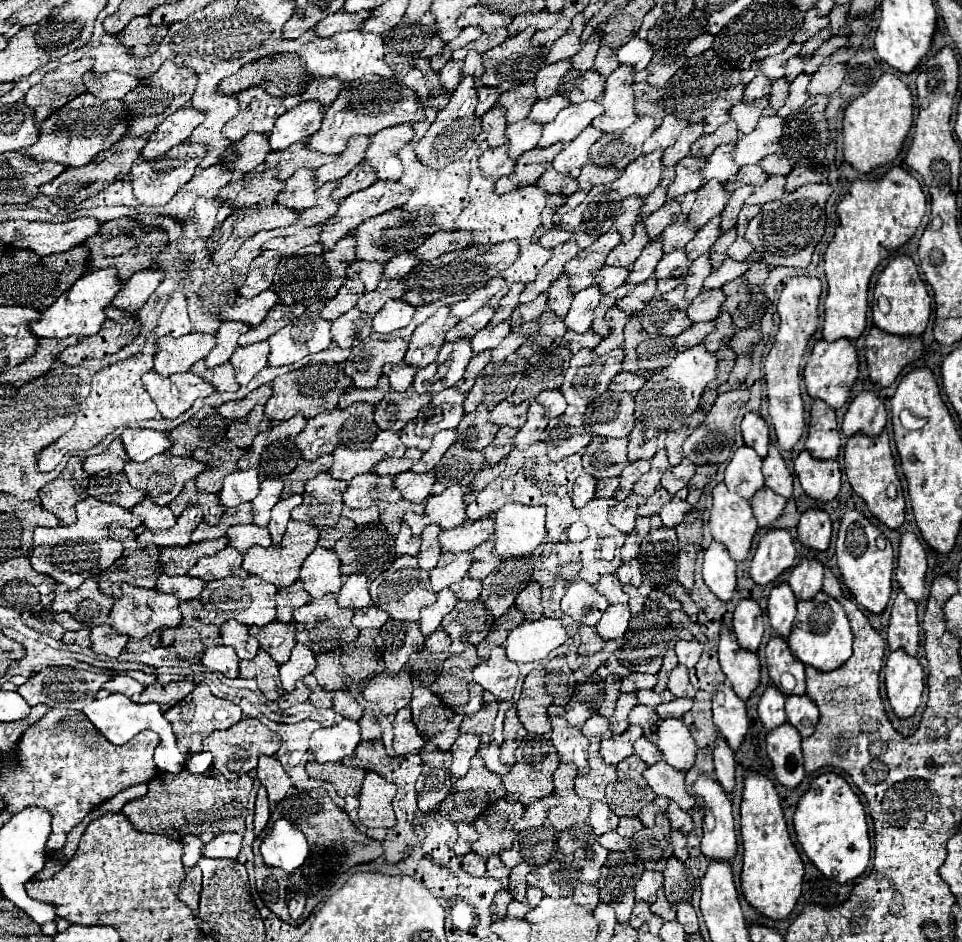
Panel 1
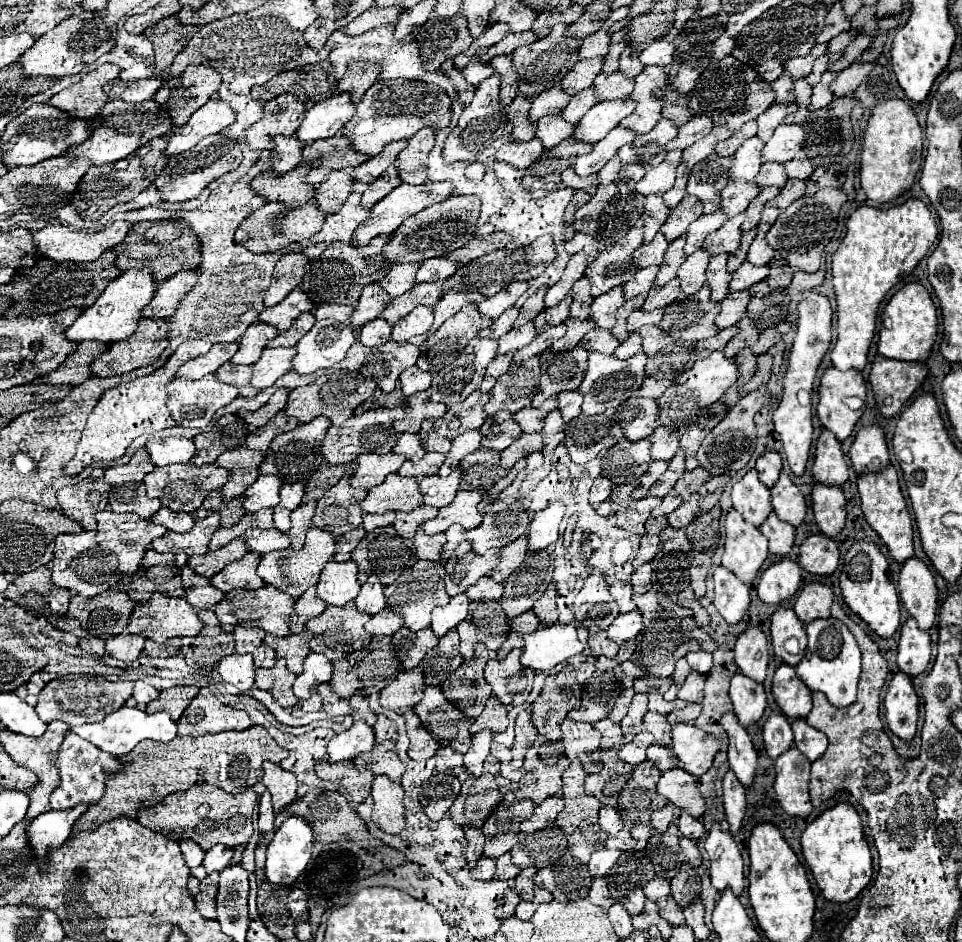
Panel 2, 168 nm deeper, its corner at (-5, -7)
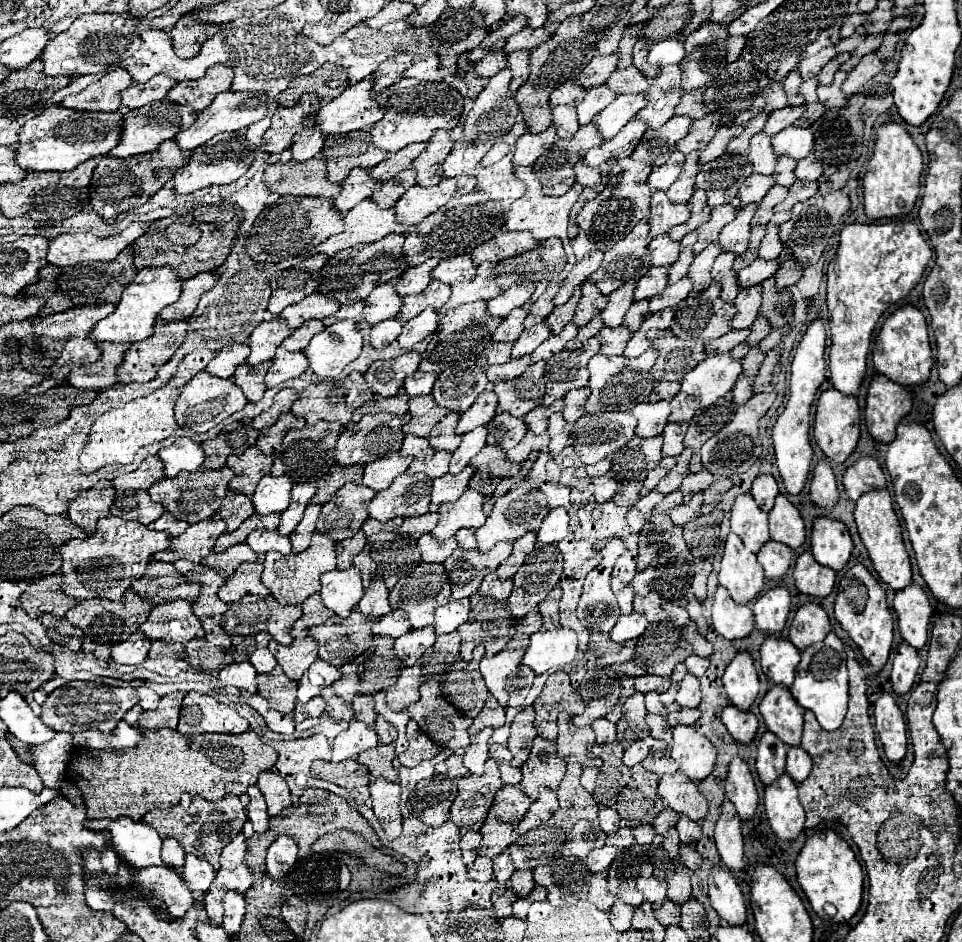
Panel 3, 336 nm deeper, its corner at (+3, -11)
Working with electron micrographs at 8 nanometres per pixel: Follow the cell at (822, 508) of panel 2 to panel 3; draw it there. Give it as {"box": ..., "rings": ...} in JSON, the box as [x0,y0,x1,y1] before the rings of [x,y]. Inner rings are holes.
{"box":[811,516,853,570],"rings":[[[827,516],[815,518],[811,530],[811,554],[819,564],[841,570],[847,564],[851,550],[853,542],[843,522]]]}

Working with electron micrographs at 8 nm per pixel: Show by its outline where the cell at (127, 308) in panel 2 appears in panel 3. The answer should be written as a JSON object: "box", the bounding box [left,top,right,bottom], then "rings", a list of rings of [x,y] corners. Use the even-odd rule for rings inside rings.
{"box":[87,266,181,342],"rings":[[[163,266],[163,268],[143,268],[137,272],[135,280],[123,288],[121,300],[111,312],[111,316],[99,320],[93,330],[87,334],[91,342],[139,342],[153,334],[153,324],[157,322],[157,314],[163,310],[163,306],[173,304],[181,294],[181,282],[177,280],[175,270]]]}

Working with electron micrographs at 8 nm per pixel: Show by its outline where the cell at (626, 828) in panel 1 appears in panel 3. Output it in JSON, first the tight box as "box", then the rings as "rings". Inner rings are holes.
{"box":[632,825,655,845],"rings":[[[639,825],[632,829],[632,834],[639,844],[649,845],[653,842],[655,837],[655,831],[653,826],[650,825]]]}

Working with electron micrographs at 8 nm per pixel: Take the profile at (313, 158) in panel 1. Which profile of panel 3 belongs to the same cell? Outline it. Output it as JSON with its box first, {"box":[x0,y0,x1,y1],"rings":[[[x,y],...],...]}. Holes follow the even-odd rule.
{"box":[325,132,387,182],"rings":[[[355,132],[329,136],[325,140],[325,164],[327,164],[327,180],[329,182],[341,182],[343,176],[347,176],[353,168],[373,168],[377,162],[385,160],[387,152],[379,152],[369,132],[363,132],[361,136]]]}

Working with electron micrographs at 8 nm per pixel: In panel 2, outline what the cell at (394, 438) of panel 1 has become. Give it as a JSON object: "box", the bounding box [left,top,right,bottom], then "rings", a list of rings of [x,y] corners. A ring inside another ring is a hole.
{"box":[393,434,425,462],"rings":[[[401,434],[397,446],[393,448],[393,452],[405,454],[411,462],[419,462],[419,460],[425,456],[425,450],[423,450],[423,446],[421,446],[419,434]]]}

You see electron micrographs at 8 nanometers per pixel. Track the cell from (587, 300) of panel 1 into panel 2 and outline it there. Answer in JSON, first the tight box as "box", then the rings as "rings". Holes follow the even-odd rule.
{"box":[591,288,625,328],"rings":[[[623,288],[609,290],[603,296],[597,296],[593,300],[591,320],[597,322],[597,328],[613,328],[615,326],[615,314],[623,304],[625,304]]]}

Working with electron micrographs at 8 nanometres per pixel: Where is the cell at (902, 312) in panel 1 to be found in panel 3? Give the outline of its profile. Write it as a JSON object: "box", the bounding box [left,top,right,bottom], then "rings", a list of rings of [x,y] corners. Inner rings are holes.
{"box":[873,304,933,386],"rings":[[[905,304],[887,316],[887,320],[879,330],[879,346],[883,350],[873,350],[873,364],[877,372],[885,374],[893,382],[901,382],[903,386],[923,384],[929,378],[933,364],[929,330],[927,330],[927,320],[917,306]]]}

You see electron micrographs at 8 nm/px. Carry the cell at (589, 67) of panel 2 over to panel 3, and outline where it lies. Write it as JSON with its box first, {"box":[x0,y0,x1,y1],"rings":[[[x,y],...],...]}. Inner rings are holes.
{"box":[575,54,617,90],"rings":[[[611,54],[611,56],[595,56],[581,70],[581,74],[575,78],[575,82],[579,86],[583,86],[585,90],[595,88],[595,86],[601,86],[609,78],[609,74],[615,70],[615,66],[617,66],[617,54]]]}

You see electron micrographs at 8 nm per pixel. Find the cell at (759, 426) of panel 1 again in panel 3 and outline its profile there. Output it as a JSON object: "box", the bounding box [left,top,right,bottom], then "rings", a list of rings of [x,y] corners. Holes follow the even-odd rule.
{"box":[751,474,779,512],"rings":[[[761,474],[753,480],[753,486],[751,486],[751,496],[755,498],[755,502],[765,510],[769,512],[773,508],[773,502],[775,502],[775,496],[779,494],[779,488],[777,488],[777,482],[771,474]]]}

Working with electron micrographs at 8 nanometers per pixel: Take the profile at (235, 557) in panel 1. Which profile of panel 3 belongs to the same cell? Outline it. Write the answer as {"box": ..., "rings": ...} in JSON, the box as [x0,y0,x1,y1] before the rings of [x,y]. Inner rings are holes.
{"box":[219,562,269,602],"rings":[[[245,562],[243,566],[239,566],[235,570],[235,574],[231,574],[225,584],[219,588],[219,598],[223,602],[235,602],[245,594],[259,594],[259,596],[267,596],[269,590],[261,584],[259,574],[261,574],[263,566],[261,562]]]}

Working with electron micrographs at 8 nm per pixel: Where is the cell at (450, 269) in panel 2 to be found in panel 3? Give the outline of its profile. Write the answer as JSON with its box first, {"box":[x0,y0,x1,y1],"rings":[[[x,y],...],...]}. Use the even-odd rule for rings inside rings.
{"box":[431,256,475,284],"rings":[[[455,256],[439,262],[435,270],[431,270],[431,280],[441,280],[445,284],[457,284],[463,280],[471,280],[475,276],[475,264],[469,256]]]}

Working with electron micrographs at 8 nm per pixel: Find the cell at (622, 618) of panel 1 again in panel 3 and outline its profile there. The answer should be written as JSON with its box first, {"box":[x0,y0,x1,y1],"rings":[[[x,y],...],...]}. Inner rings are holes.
{"box":[609,614,647,643],"rings":[[[629,614],[629,616],[619,616],[617,624],[613,626],[613,630],[609,632],[611,640],[617,643],[624,643],[629,640],[635,640],[645,632],[647,628],[647,620],[639,614]]]}

